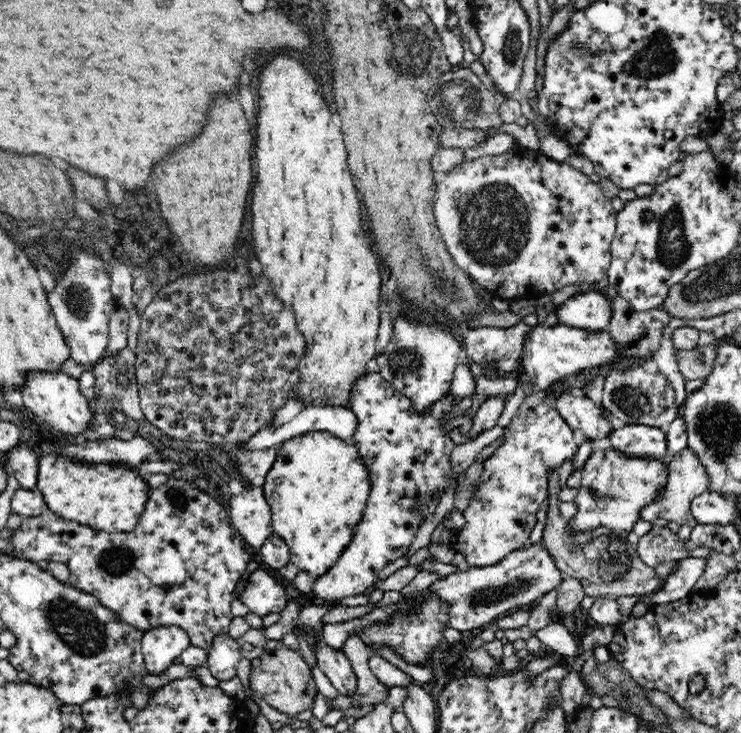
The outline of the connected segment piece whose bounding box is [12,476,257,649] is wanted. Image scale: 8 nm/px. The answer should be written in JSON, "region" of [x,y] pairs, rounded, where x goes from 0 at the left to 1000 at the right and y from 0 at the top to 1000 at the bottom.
{"region":[[[229,649],[224,659],[215,662],[201,673],[197,696],[192,701],[185,720],[174,727],[159,727],[157,724],[144,727],[143,724],[130,723],[113,715],[107,715],[105,712],[80,707],[63,693],[58,701],[40,707],[32,705],[27,720],[19,723],[16,729],[16,753],[20,759],[45,768],[54,765],[67,767],[70,764],[73,767],[85,767],[94,778],[92,797],[130,813],[135,823],[138,823],[138,827],[154,834],[165,844],[165,849],[170,849],[170,851],[175,851],[192,862],[208,855],[238,853],[254,864],[259,881],[274,885],[282,885],[285,883],[290,868],[308,865],[308,854],[310,854],[310,849],[313,849],[313,843],[316,842],[310,834],[310,823],[314,819],[313,809],[318,802],[318,797],[324,793],[325,786],[332,782],[332,771],[335,767],[347,760],[339,750],[333,750],[332,753],[332,745],[327,745],[327,742],[329,742],[328,734],[313,719],[308,698],[302,696],[302,690],[297,689],[275,670],[267,666],[259,666],[258,658],[236,653],[233,649]]]}

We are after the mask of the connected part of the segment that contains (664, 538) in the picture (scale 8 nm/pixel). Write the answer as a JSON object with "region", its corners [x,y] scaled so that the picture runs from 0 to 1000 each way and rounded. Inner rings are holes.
{"region":[[[885,715],[862,734],[860,746],[854,746],[853,750],[869,769],[880,775],[888,769],[903,768],[908,764],[915,767],[931,760],[915,727],[911,729],[901,719],[891,719]]]}

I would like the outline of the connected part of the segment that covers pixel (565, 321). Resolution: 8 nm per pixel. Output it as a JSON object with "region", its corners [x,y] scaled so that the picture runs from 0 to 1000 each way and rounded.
{"region":[[[779,398],[749,420],[753,443],[792,452],[816,450],[826,431],[821,400]]]}

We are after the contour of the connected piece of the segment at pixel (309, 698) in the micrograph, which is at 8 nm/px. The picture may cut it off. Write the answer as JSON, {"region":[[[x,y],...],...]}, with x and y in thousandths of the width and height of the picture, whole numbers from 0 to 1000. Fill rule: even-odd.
{"region":[[[360,873],[356,889],[351,895],[351,909],[337,920],[337,939],[341,950],[354,952],[364,963],[389,977],[409,974],[422,962],[429,940],[416,905],[402,888],[389,884],[381,873]]]}

